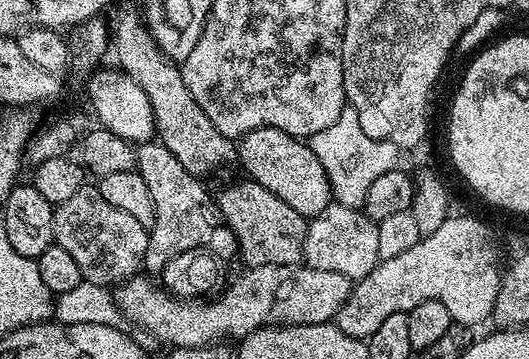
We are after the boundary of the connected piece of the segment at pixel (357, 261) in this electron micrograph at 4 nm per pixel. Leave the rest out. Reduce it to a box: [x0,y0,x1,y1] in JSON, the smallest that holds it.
[303,204,379,280]

